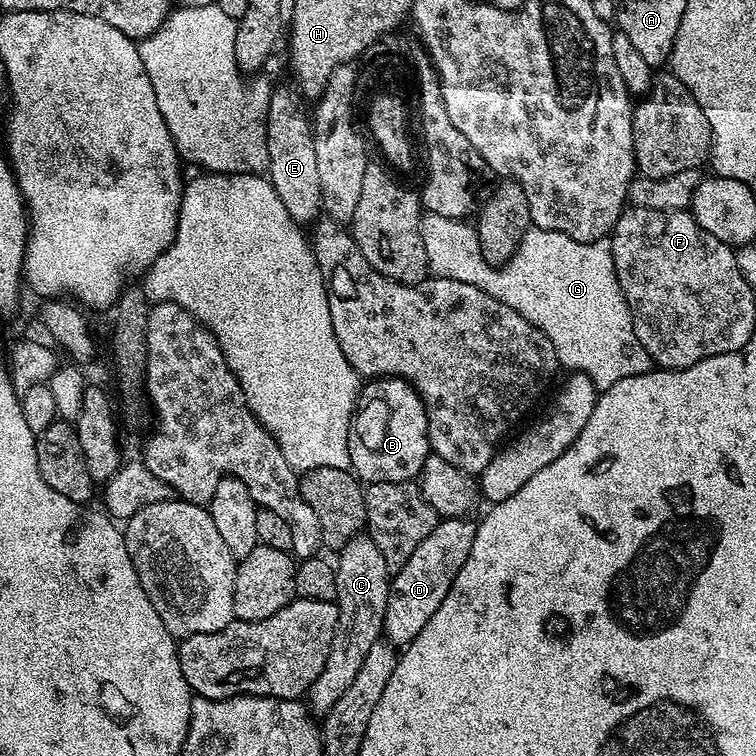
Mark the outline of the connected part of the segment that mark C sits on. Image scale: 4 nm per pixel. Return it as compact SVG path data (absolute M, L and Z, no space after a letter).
M359 534L353 537L339 550L336 558L334 567L338 594L334 603L340 613L332 639L332 650L326 658L326 666L322 666L322 674L318 674L318 678L306 693L307 703L316 714L327 714L334 702L338 702L342 693L354 683L362 662L366 662L366 653L370 651L370 646L374 646L374 642L381 639L388 601L390 570L386 566L386 558L382 558L378 546L374 546L368 535Z

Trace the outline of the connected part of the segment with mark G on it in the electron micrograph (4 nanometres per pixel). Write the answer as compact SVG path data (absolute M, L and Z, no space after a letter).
M428 212L420 217L420 229L422 246L426 246L428 270L433 277L470 282L486 290L490 298L498 298L498 302L522 314L526 322L538 326L538 330L542 330L546 338L550 338L561 369L568 368L567 370L573 373L588 375L598 390L614 386L614 382L622 382L622 378L634 378L638 374L653 371L650 354L646 354L642 342L638 342L634 334L632 315L622 294L622 286L618 286L612 252L584 252L584 248L580 248L582 242L561 232L551 232L533 226L522 238L516 253L506 263L493 266L488 264L482 254L480 239L471 223L442 218L438 214Z

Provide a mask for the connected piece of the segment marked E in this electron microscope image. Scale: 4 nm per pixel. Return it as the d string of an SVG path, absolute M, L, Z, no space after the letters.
M295 87L271 89L266 126L266 178L274 186L274 190L278 190L278 198L282 198L286 214L290 214L296 224L308 226L321 215L324 199L318 178L318 158L314 154L312 121L309 109L307 112L303 103L305 101Z

